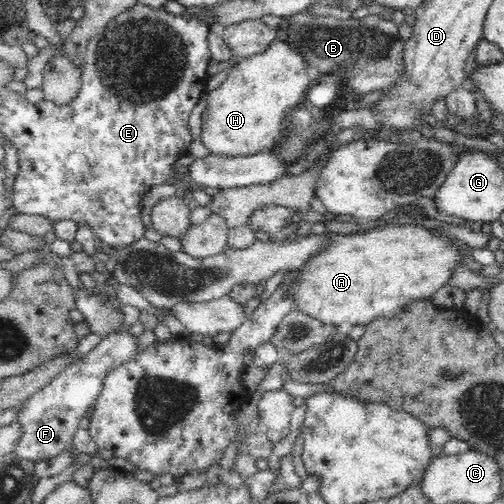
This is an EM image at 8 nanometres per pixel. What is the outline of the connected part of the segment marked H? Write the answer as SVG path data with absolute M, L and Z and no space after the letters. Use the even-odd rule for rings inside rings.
M276 40L262 54L235 60L227 69L227 79L215 90L210 92L208 107L203 113L201 142L210 150L211 155L219 156L254 156L271 151L275 143L282 138L282 122L287 113L296 109L304 94L317 80L313 68L310 68L307 56L296 45L288 41Z

